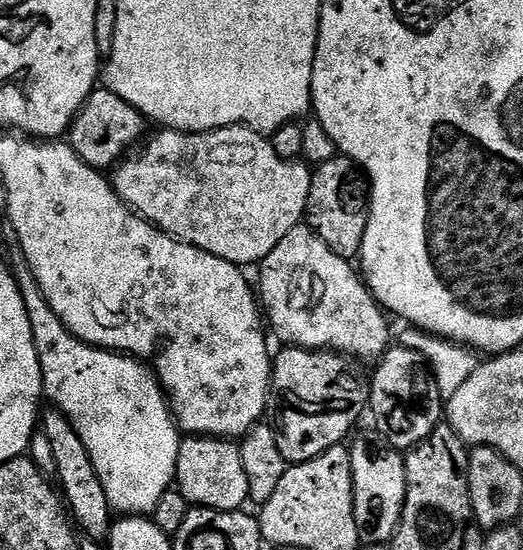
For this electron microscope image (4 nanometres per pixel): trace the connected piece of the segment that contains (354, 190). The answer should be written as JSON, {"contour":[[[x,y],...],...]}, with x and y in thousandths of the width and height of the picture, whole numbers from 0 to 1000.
{"contour":[[[650,280],[639,285],[602,305],[583,389],[600,425],[618,433],[648,469],[675,476],[688,467],[694,433],[702,425],[709,336],[677,291]]]}

